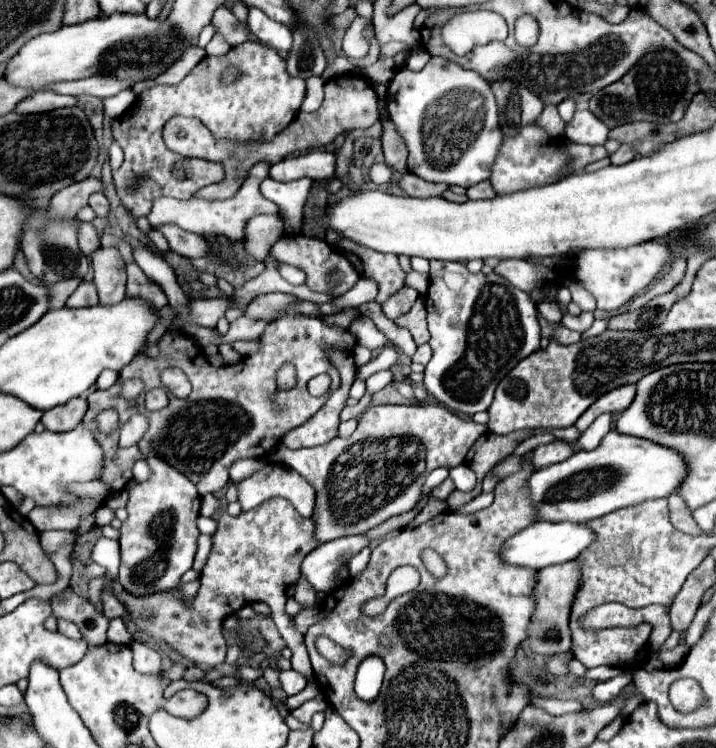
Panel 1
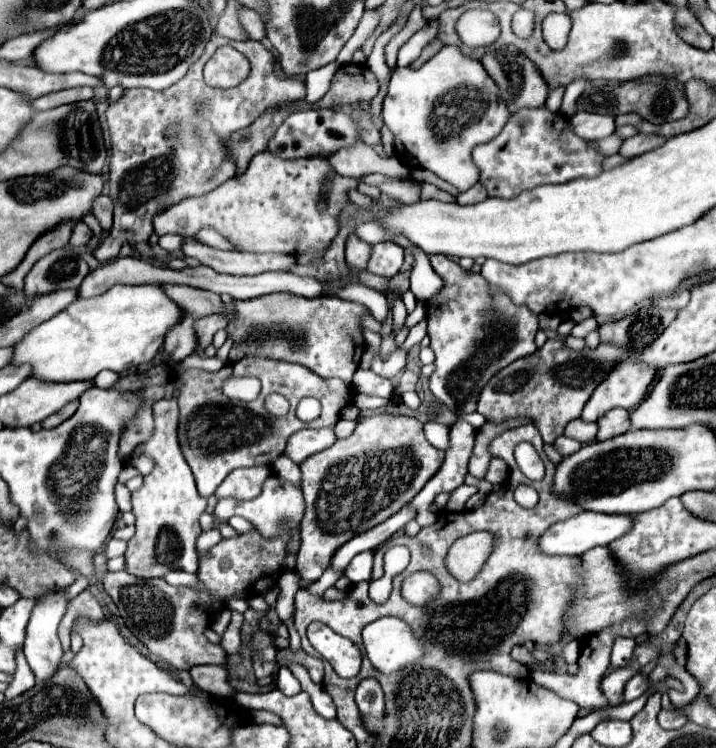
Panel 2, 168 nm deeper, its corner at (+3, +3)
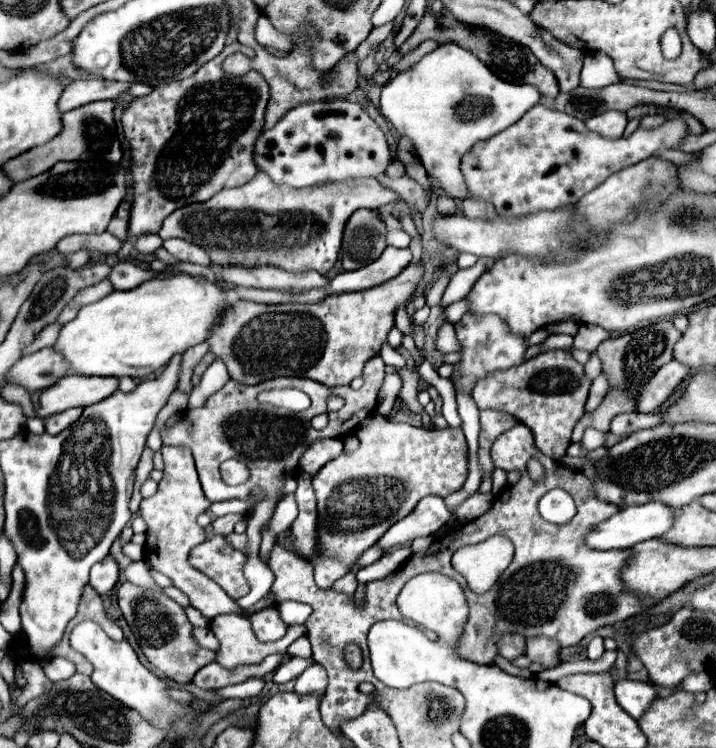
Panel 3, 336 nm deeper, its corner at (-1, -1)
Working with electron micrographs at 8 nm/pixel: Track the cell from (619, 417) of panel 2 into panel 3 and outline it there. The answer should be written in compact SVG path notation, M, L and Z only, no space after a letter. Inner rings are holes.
M620 413L612 419L610 433L624 437L624 435L632 435L640 429L654 427L654 425L658 425L658 421L660 421L658 413Z

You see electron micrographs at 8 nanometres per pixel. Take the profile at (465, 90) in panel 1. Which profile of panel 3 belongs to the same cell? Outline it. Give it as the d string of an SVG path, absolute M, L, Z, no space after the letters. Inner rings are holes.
M440 45L384 85L380 113L392 123L398 137L412 141L426 173L436 177L450 197L466 199L470 193L460 171L464 153L478 141L514 125L536 103L540 103L540 93L534 85L506 83L470 51L458 45Z

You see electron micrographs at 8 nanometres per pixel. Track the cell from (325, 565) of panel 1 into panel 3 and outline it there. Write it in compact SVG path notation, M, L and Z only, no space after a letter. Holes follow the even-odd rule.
M436 495L424 497L410 515L394 523L376 543L382 551L390 551L396 545L404 545L420 535L434 535L440 527L444 527L450 521L450 513L444 505L444 501Z

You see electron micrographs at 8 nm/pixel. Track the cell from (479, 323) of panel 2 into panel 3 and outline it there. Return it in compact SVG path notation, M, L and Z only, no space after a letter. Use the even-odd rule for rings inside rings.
M466 313L456 325L456 339L460 343L460 361L454 363L454 373L450 377L456 391L472 393L474 385L488 377L494 371L504 371L514 365L524 363L524 355L528 349L528 337L516 335L510 331L508 323L498 315L480 315L480 313Z

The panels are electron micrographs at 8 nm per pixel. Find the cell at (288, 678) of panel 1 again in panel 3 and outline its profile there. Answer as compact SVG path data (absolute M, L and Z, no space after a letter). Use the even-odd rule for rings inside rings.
M314 663L310 665L298 679L294 685L294 693L298 695L310 695L310 693L322 693L328 685L328 675L324 673L322 665Z

